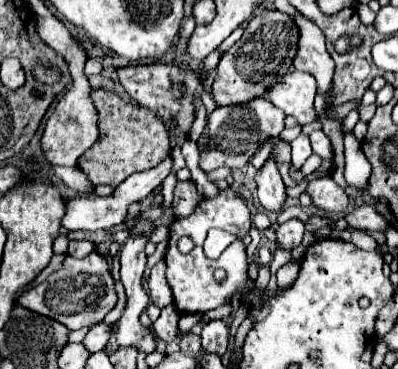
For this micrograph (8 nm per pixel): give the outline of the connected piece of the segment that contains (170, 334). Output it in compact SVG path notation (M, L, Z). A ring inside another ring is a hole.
M173 304L161 309L160 317L152 325L158 339L162 339L166 343L176 339L178 335L179 314Z

